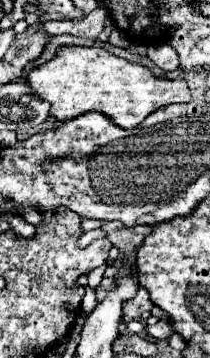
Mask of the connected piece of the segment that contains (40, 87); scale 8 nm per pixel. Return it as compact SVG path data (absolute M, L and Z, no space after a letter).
M63 47L51 61L33 67L27 73L27 85L41 99L51 103L51 117L69 121L89 111L105 113L123 129L139 127L139 123L159 107L191 101L185 81L167 81L155 77L147 67L111 55L101 47Z

